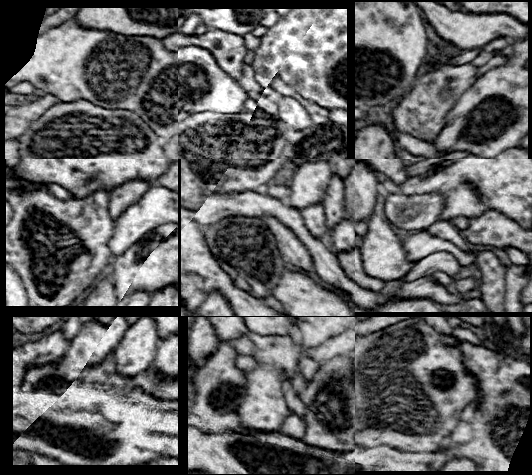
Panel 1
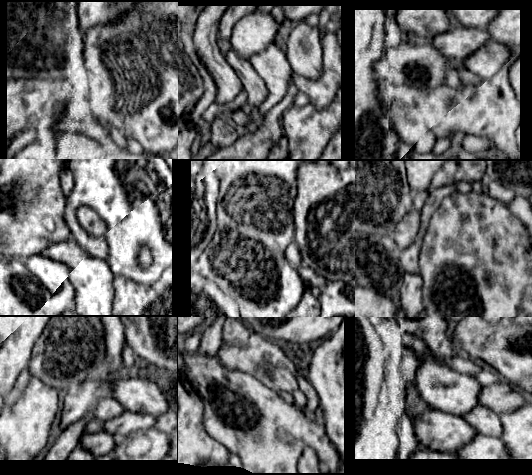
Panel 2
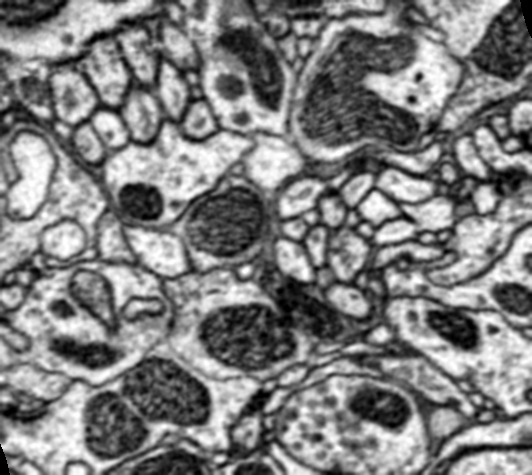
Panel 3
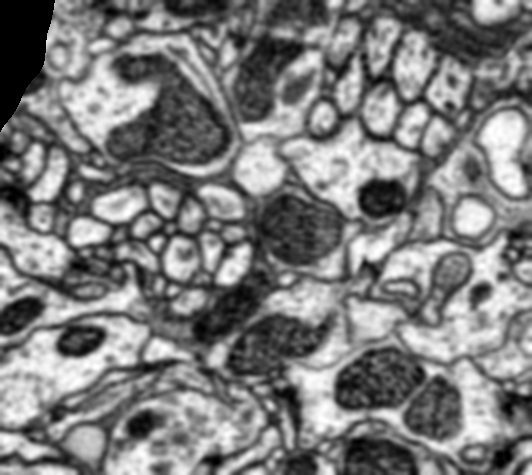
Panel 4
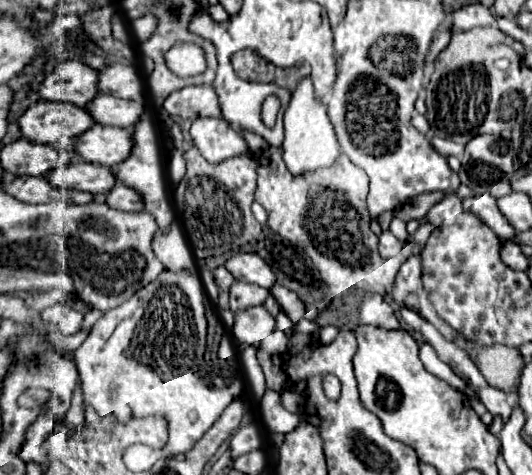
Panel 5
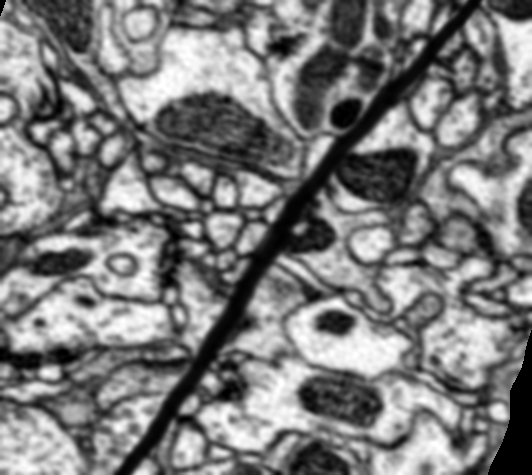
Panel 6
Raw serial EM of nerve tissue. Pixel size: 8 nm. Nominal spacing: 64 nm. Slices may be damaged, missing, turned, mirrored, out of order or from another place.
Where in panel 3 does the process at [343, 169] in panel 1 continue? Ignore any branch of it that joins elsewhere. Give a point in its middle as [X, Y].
[324, 278]

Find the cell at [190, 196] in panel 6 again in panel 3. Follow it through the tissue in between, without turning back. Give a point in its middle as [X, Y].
[401, 187]

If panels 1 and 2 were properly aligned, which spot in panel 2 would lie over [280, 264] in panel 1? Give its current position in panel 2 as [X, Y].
[63, 385]

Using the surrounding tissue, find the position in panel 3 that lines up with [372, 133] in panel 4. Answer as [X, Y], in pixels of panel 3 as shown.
[148, 128]

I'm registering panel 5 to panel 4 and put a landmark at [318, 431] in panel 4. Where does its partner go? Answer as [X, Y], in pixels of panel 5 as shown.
[435, 166]

